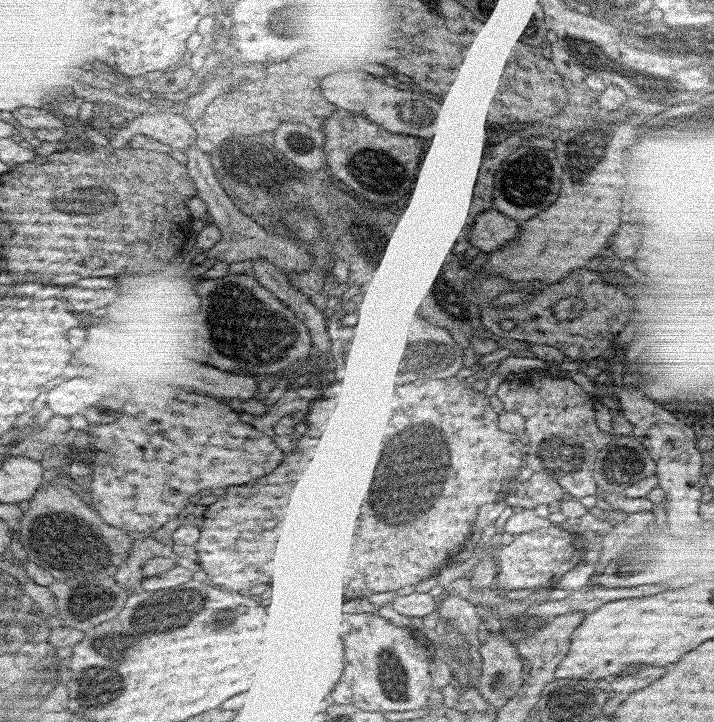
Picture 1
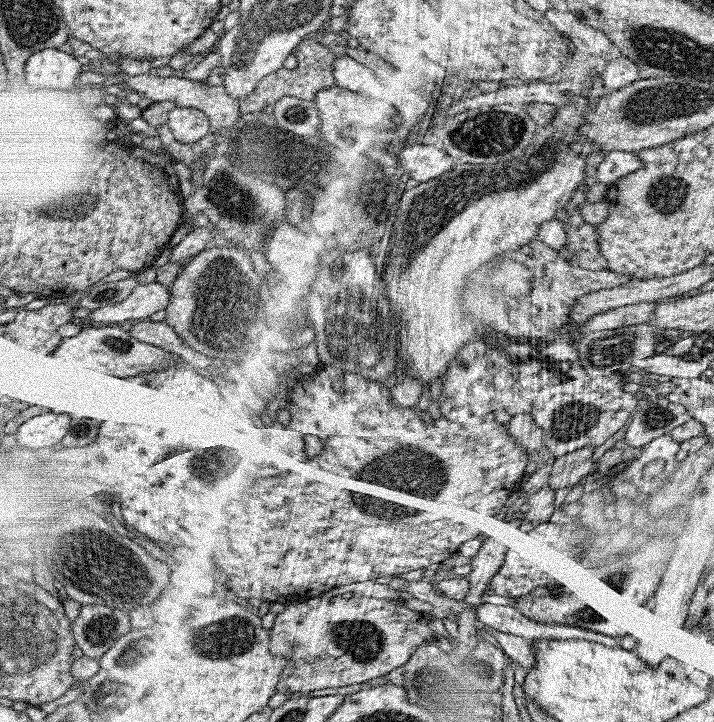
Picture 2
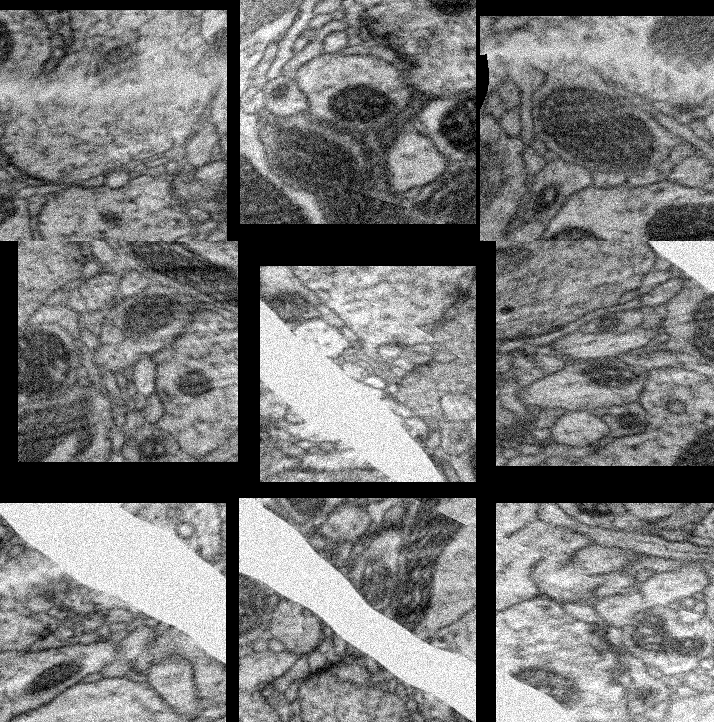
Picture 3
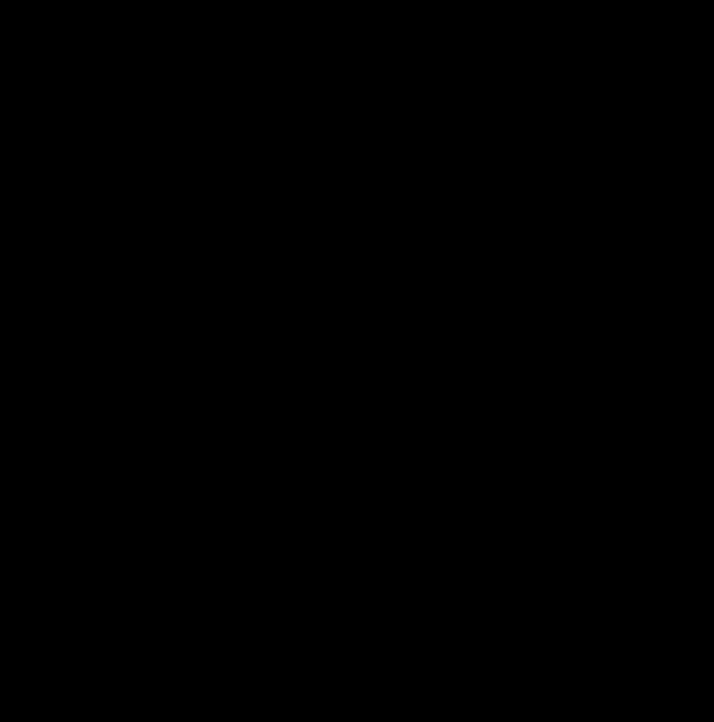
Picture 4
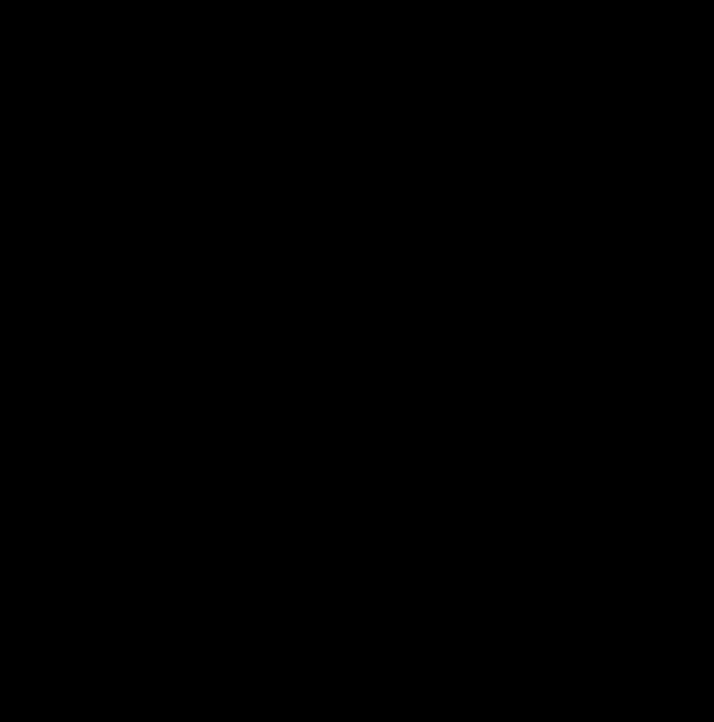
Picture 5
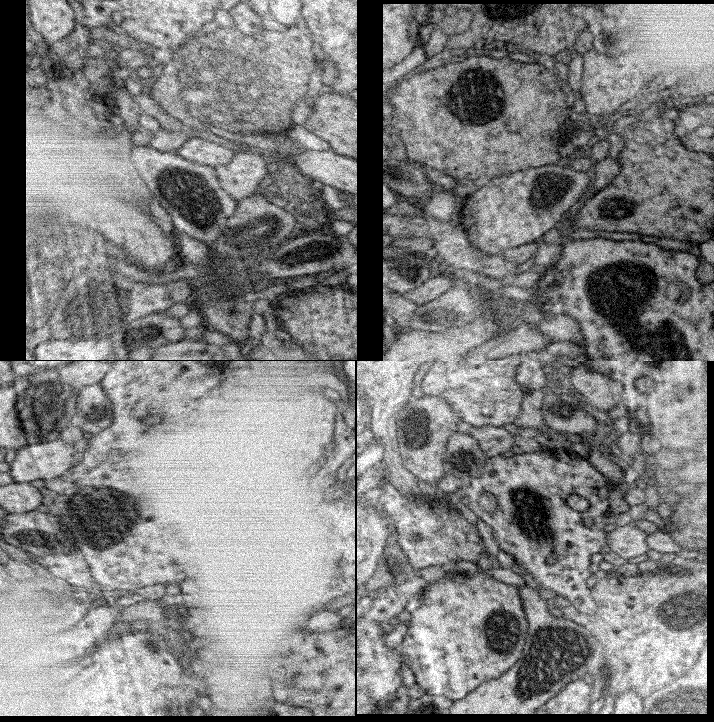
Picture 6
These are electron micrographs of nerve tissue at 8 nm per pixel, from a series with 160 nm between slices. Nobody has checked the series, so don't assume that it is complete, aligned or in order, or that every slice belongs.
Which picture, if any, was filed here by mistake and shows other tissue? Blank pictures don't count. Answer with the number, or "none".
none

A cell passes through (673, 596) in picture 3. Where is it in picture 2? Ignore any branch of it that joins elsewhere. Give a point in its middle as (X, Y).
(690, 315)

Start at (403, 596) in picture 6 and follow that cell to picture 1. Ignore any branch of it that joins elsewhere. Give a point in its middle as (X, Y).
(382, 666)

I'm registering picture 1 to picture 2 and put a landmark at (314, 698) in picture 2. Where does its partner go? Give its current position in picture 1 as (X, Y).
(352, 711)

